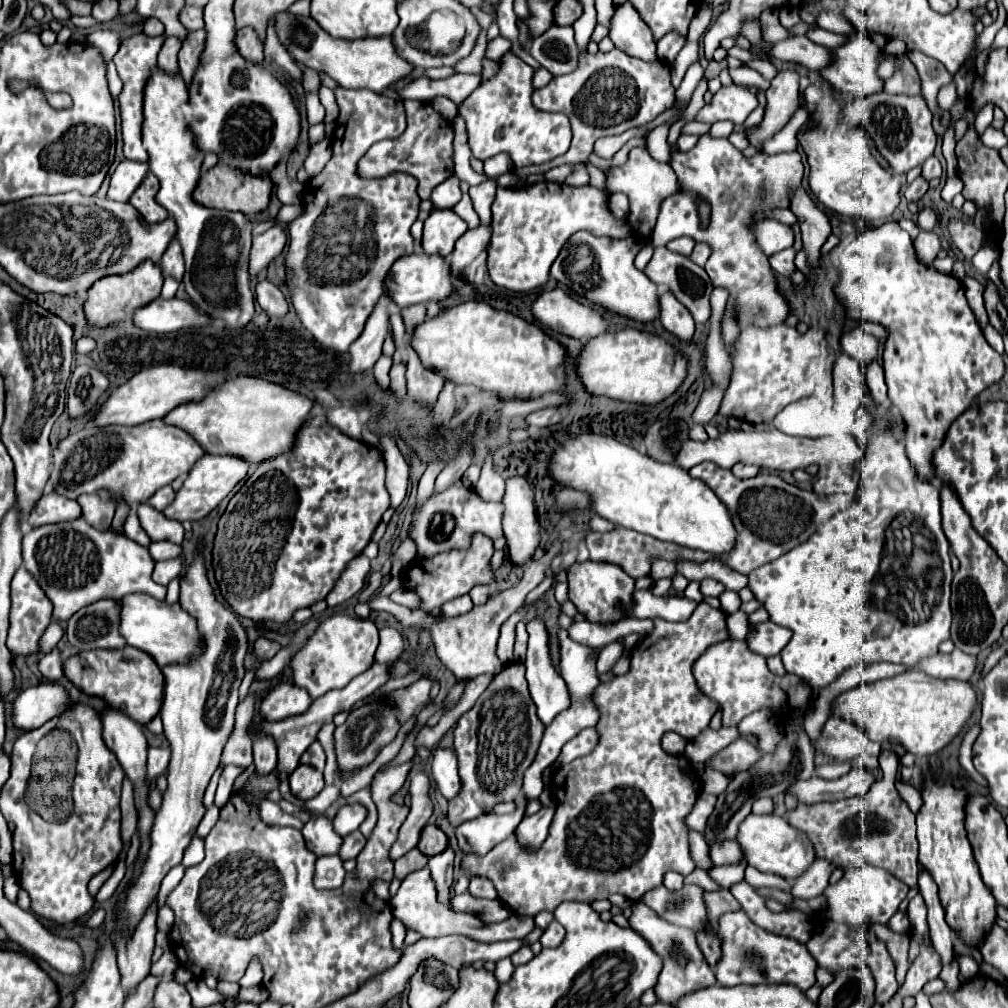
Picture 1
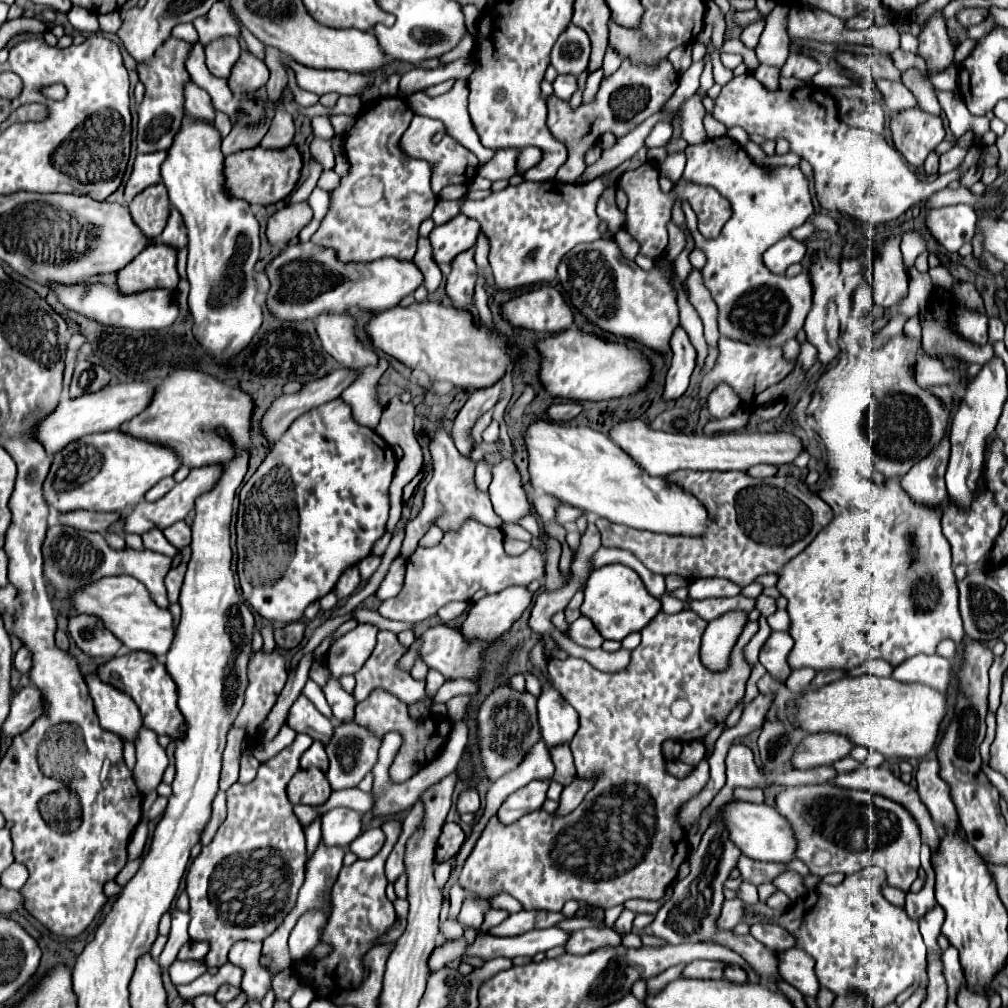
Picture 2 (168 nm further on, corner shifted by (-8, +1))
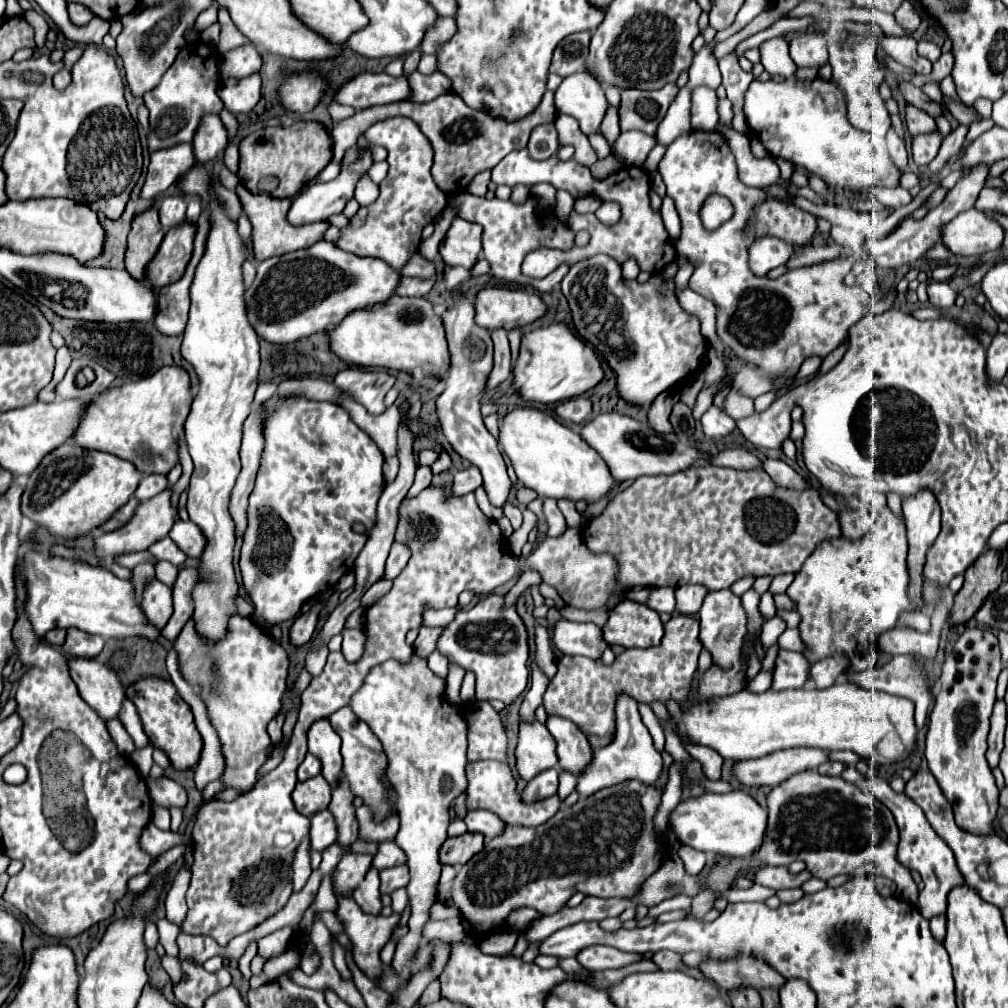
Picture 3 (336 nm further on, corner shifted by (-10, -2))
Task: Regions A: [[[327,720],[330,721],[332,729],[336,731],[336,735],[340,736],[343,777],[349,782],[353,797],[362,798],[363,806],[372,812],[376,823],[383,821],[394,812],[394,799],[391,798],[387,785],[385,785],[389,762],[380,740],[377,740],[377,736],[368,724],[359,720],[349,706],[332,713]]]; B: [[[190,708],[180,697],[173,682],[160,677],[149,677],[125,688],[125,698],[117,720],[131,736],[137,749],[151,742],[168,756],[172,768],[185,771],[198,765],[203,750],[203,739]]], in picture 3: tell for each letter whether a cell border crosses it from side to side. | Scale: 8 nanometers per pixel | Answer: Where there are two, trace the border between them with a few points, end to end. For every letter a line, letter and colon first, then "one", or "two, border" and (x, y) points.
A: one
B: two, border (125, 697), (134, 704), (143, 731), (149, 741)

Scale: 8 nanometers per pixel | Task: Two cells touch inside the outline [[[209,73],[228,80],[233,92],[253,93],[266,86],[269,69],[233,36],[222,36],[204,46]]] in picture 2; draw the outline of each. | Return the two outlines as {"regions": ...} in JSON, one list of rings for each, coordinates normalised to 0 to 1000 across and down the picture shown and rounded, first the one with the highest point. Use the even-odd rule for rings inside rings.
{"regions":[[[[220,36],[202,46],[203,63],[207,72],[226,79],[237,52],[242,48],[237,38]]],[[[242,47],[230,65],[226,85],[231,91],[251,92],[264,85],[267,80],[267,68],[252,53]]]]}

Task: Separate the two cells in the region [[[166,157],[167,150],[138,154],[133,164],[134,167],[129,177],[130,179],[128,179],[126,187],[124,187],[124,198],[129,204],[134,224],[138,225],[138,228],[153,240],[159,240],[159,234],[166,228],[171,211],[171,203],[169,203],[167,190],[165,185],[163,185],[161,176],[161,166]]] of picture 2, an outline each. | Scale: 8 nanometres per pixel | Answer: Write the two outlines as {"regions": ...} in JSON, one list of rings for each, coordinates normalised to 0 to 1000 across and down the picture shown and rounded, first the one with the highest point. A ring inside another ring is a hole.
{"regions":[[[[166,149],[137,153],[135,160],[133,160],[133,166],[131,173],[125,186],[123,186],[123,196],[126,202],[133,198],[135,193],[138,193],[143,188],[149,187],[150,184],[160,182],[160,165],[166,156]]],[[[162,181],[150,184],[135,193],[128,201],[128,206],[133,222],[149,237],[158,238],[158,232],[165,226],[170,209]]]]}

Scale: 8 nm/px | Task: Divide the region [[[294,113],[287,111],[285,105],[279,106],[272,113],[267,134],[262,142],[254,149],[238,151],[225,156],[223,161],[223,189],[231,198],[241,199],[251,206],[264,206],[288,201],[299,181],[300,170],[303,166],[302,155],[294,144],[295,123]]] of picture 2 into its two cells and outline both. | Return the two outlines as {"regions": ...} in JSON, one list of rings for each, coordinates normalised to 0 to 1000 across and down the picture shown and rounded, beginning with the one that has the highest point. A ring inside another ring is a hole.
{"regions":[[[[283,104],[277,105],[270,112],[270,119],[266,124],[265,133],[261,135],[259,145],[263,148],[278,149],[292,143],[293,122],[292,112],[285,110]]],[[[293,143],[278,149],[263,148],[257,144],[252,148],[228,153],[223,155],[221,160],[222,190],[229,196],[246,200],[249,204],[270,203],[280,198],[286,199],[297,180],[300,160],[300,154]]]]}

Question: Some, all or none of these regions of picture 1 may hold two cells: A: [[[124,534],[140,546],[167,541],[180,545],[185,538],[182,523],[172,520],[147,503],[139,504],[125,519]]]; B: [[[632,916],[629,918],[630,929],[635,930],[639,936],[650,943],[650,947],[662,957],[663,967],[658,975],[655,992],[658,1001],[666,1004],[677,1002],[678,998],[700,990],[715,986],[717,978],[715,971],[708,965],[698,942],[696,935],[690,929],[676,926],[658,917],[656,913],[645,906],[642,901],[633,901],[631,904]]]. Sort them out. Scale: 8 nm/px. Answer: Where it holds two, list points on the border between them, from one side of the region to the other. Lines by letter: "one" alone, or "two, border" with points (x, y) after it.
A: two, border (135, 510), (142, 529), (151, 541)
B: one

